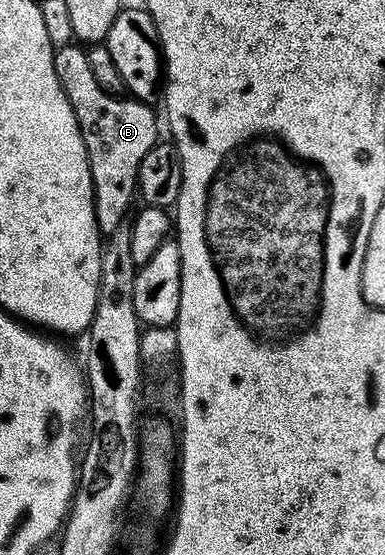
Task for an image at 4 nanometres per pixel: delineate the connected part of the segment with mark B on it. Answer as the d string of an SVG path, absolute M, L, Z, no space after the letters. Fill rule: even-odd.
M83 46L55 48L54 73L58 73L58 81L70 101L70 109L74 109L74 117L86 145L96 220L101 232L112 232L129 218L133 210L132 195L134 199L138 165L142 165L142 157L146 157L146 153L150 153L150 149L158 141L156 115L149 104L124 95L111 95L106 89L102 89L90 69L88 52Z

